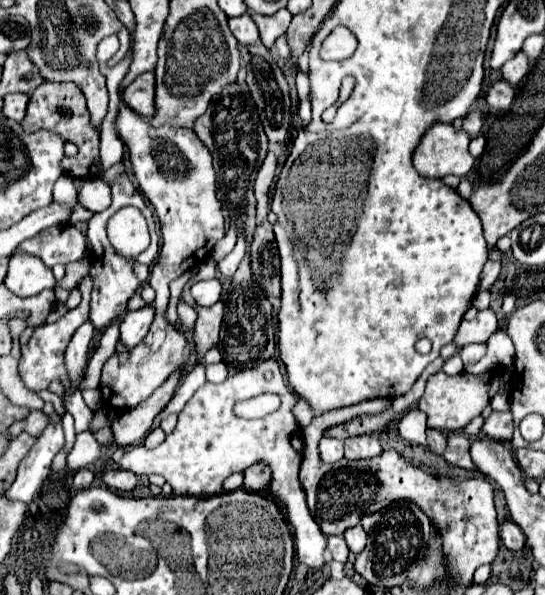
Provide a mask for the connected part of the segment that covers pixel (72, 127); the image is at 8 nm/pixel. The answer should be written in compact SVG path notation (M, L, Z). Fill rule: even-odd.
M42 83L30 97L28 111L26 111L26 117L22 121L22 127L28 133L38 131L38 129L48 129L48 131L54 131L56 135L62 135L62 139L78 145L78 155L72 157L72 159L66 159L62 163L64 171L70 177L86 179L94 173L94 167L96 167L96 175L98 175L98 167L100 167L98 143L100 143L100 137L96 135L96 131L92 131L92 127L88 123L86 99L74 83Z

